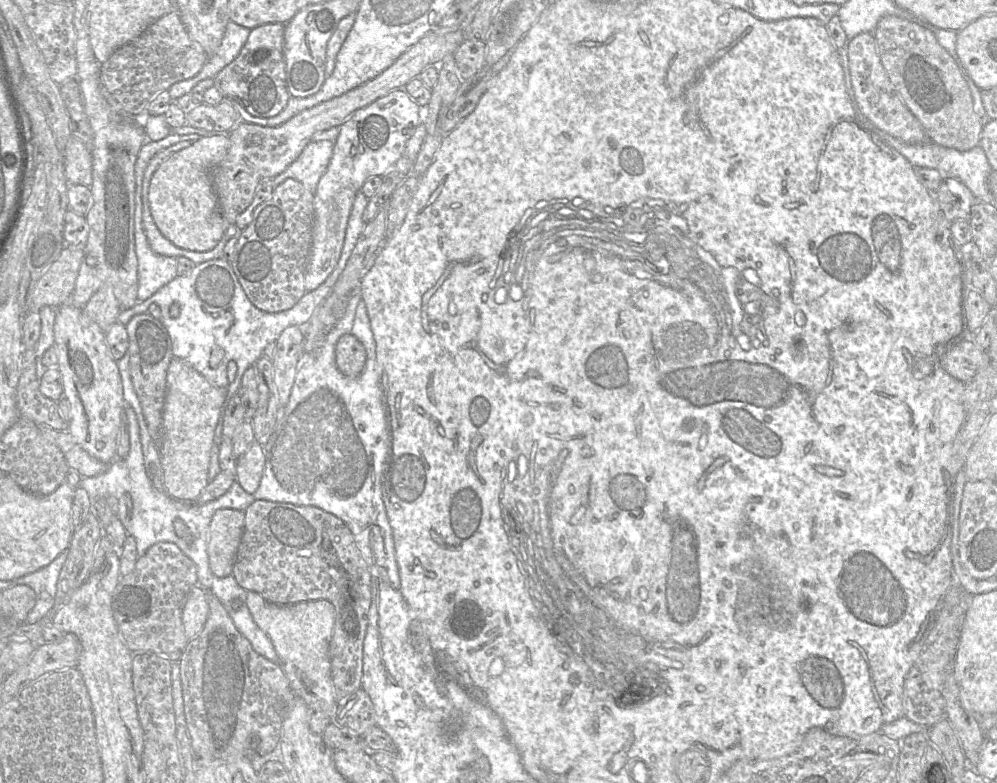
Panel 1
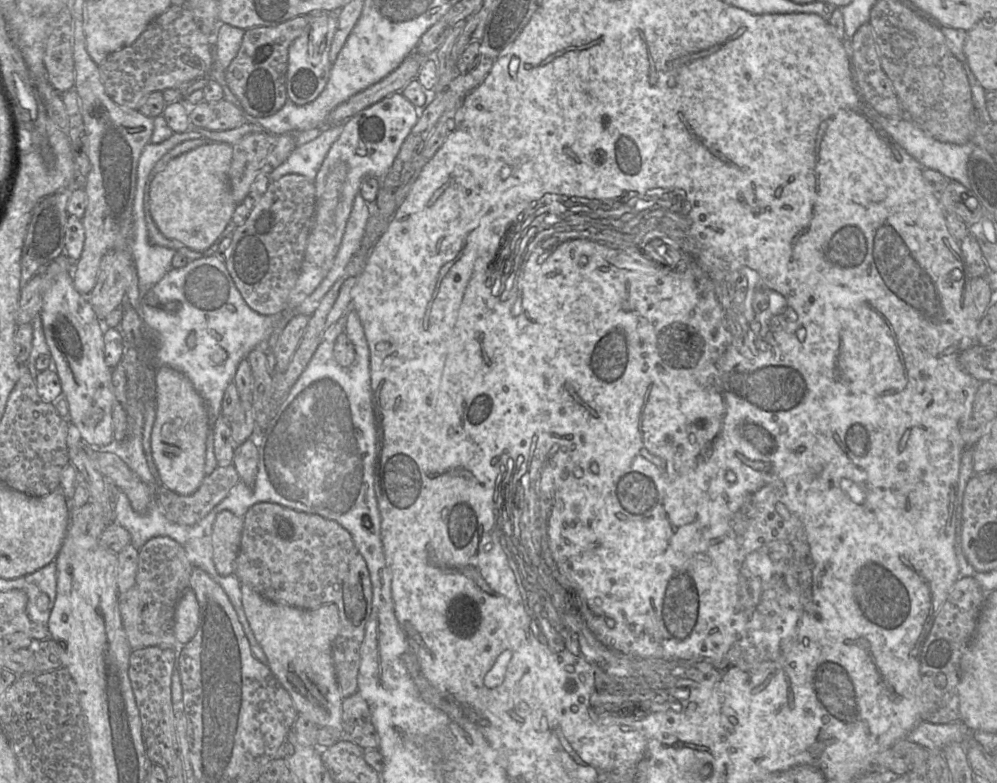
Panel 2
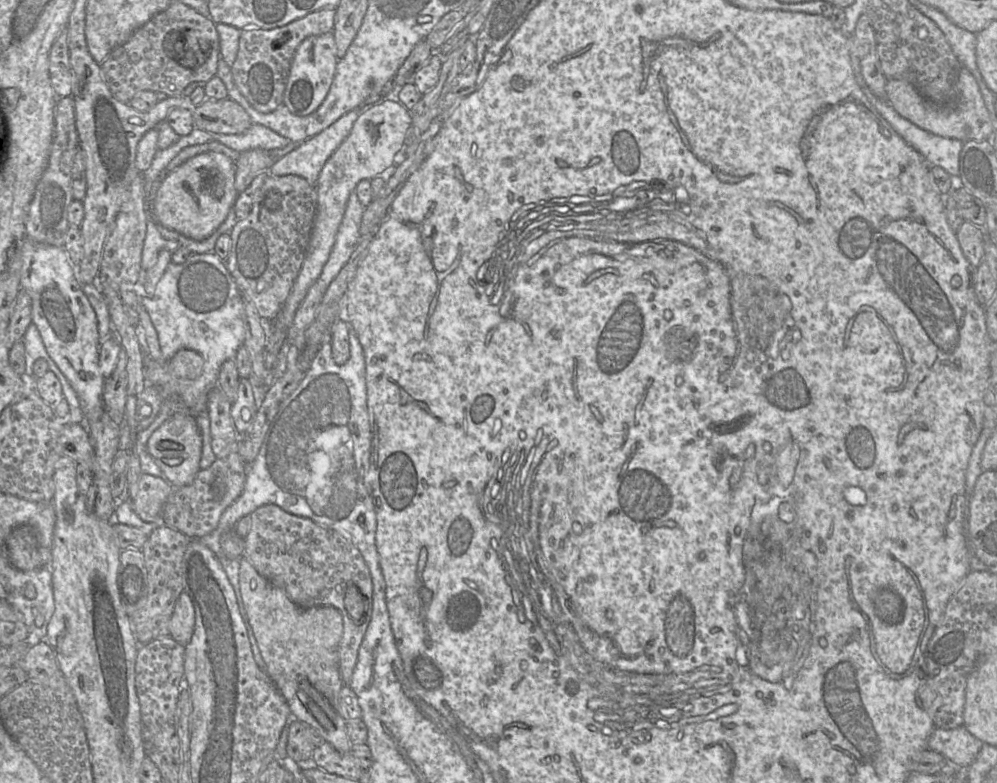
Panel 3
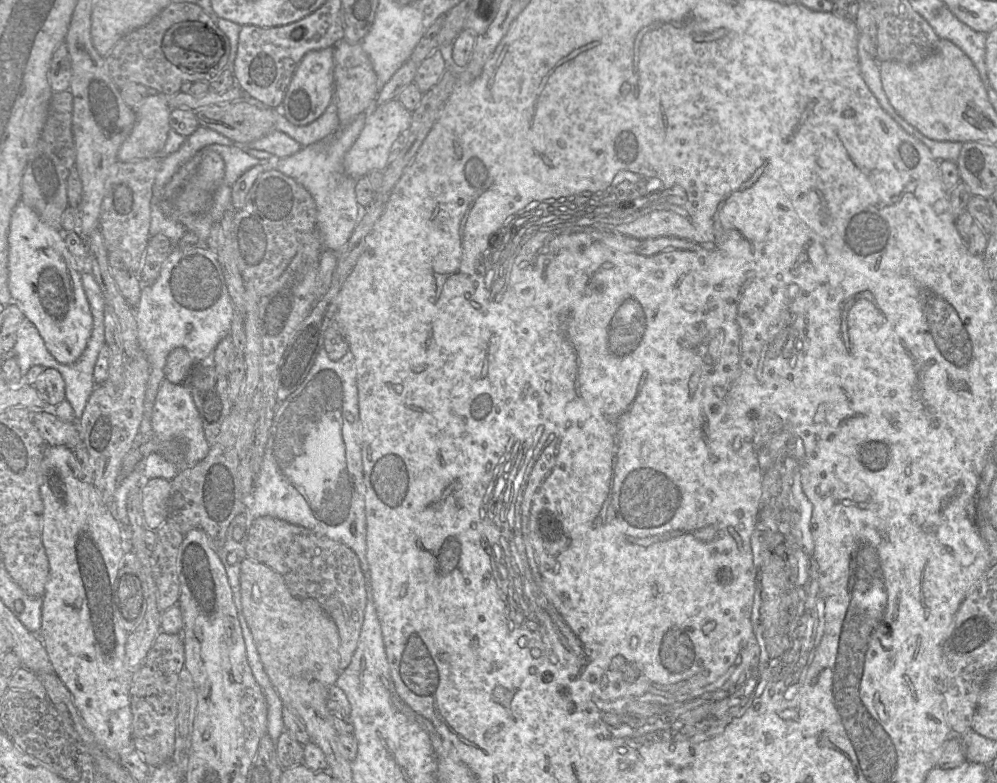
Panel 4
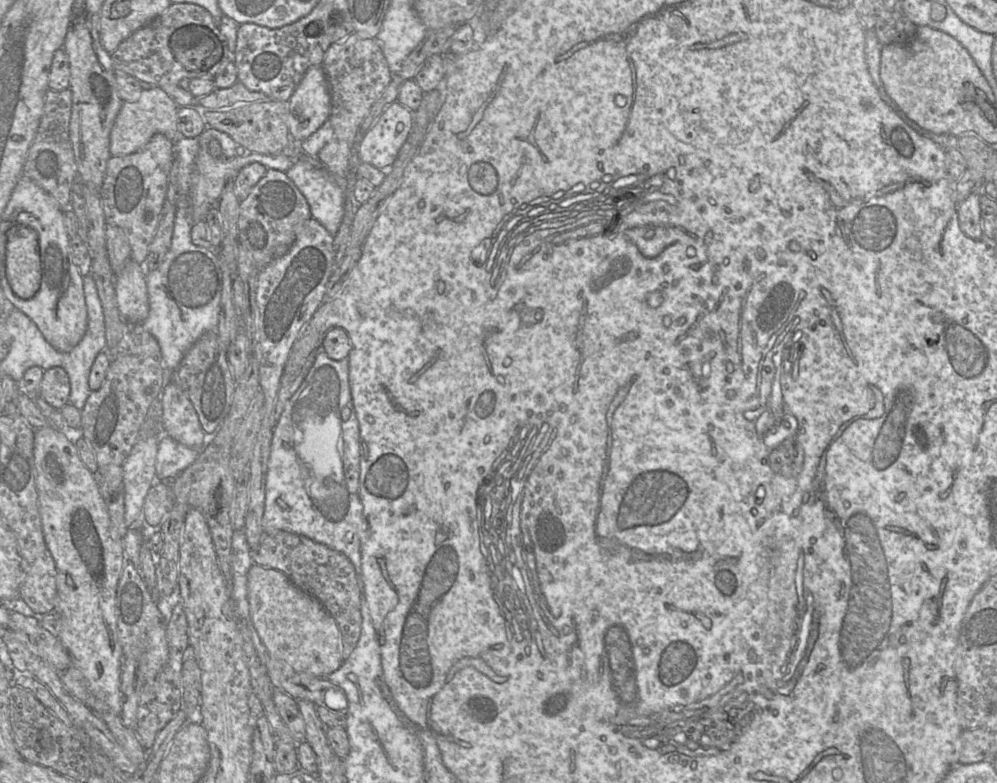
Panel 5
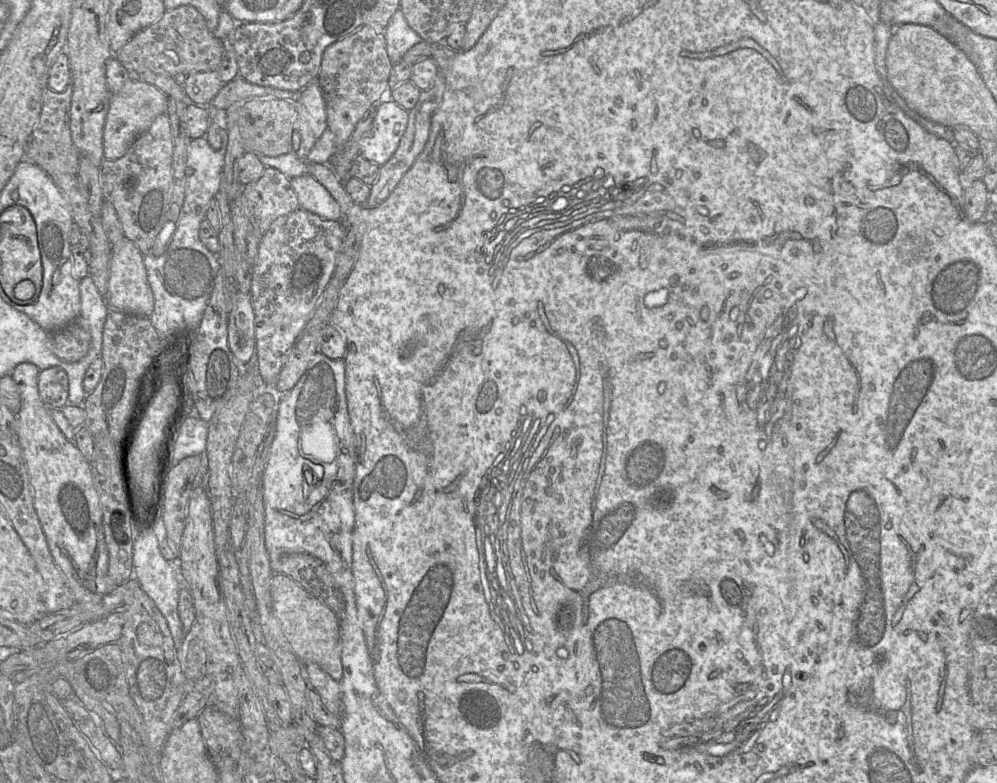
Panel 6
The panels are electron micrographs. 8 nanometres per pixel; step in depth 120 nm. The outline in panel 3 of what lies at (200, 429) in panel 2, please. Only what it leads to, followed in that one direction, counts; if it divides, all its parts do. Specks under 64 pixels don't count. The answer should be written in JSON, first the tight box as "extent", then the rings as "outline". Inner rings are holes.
{"extent":[147,412,202,487],"outline":[[[177,412],[169,417],[147,442],[147,450],[164,473],[172,487],[185,486],[194,480],[200,470],[202,435],[195,415],[191,412]]]}

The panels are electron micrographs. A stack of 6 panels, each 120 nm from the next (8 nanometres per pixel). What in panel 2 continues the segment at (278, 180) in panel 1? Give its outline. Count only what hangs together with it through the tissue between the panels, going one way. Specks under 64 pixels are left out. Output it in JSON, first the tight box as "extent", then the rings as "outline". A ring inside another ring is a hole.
{"extent":[269,124,343,182],"outline":[[[343,124],[324,127],[318,137],[296,147],[281,165],[269,173],[269,181],[276,181],[286,174],[299,174],[314,182],[328,151],[342,133],[342,129]]]}

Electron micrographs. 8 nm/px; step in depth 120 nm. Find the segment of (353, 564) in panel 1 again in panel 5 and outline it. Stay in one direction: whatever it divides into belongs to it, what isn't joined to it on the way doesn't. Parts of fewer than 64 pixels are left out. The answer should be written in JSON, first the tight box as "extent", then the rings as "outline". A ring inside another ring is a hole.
{"extent":[250,531,362,660],"outline":[[[286,531],[263,532],[257,548],[250,550],[250,557],[255,564],[283,572],[296,587],[321,603],[340,630],[342,660],[348,659],[357,645],[362,626],[362,577],[357,575],[352,562],[339,551]]]}

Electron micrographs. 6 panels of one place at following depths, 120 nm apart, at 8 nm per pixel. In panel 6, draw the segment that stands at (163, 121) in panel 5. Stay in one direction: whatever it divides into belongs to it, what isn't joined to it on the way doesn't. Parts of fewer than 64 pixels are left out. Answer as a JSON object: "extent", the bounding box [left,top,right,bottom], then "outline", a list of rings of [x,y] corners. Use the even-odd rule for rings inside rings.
{"extent":[103,79,168,160],"outline":[[[131,79],[121,91],[112,93],[103,133],[104,160],[123,157],[134,141],[152,125],[155,118],[167,113],[168,97],[156,86],[141,79]]]}

